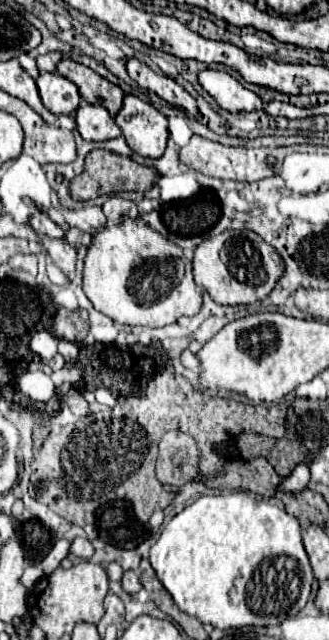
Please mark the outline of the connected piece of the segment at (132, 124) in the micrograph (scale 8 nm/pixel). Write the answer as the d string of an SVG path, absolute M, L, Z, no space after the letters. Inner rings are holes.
M125 96L123 108L115 116L127 146L145 158L161 158L167 146L169 130L167 118L155 110L151 104L139 100L137 96Z

